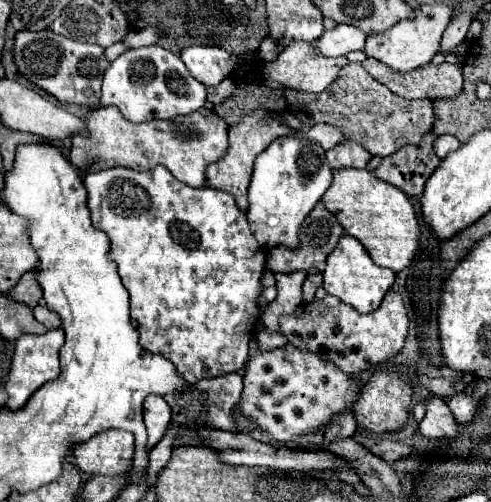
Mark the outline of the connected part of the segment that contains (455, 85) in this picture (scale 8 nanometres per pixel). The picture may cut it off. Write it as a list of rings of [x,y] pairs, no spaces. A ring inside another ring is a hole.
[[[367,57],[363,61],[363,67],[383,85],[387,85],[393,93],[397,93],[399,97],[405,97],[405,99],[453,99],[461,93],[463,89],[463,75],[461,75],[461,65],[453,65],[453,63],[439,63],[439,65],[433,65],[433,63],[425,63],[409,73],[399,73],[399,71],[393,71],[391,67],[383,65],[381,61],[375,61],[373,57]]]

